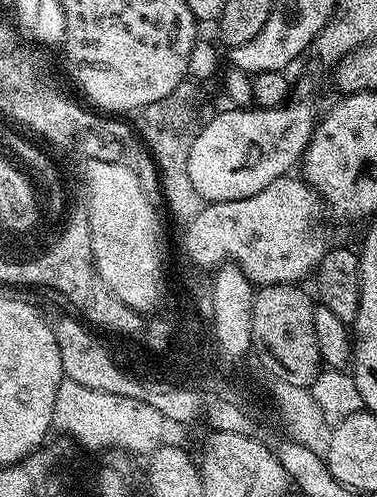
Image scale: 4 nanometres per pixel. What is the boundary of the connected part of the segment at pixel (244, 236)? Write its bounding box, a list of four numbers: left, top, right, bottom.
[184,175,327,287]

